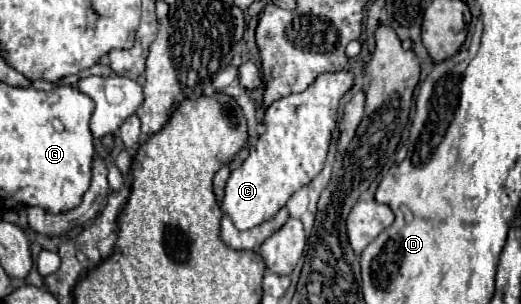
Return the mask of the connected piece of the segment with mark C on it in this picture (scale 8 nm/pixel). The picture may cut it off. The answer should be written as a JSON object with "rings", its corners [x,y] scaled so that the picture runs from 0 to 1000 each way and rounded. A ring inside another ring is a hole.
{"rings":[[[676,234],[618,240],[580,306],[564,306],[526,332],[507,378],[507,444],[495,451],[472,530],[449,556],[434,595],[430,655],[422,668],[457,753],[484,753],[530,707],[549,661],[580,609],[595,602],[622,549],[637,424],[645,418],[645,365],[653,319],[676,286]]]}

